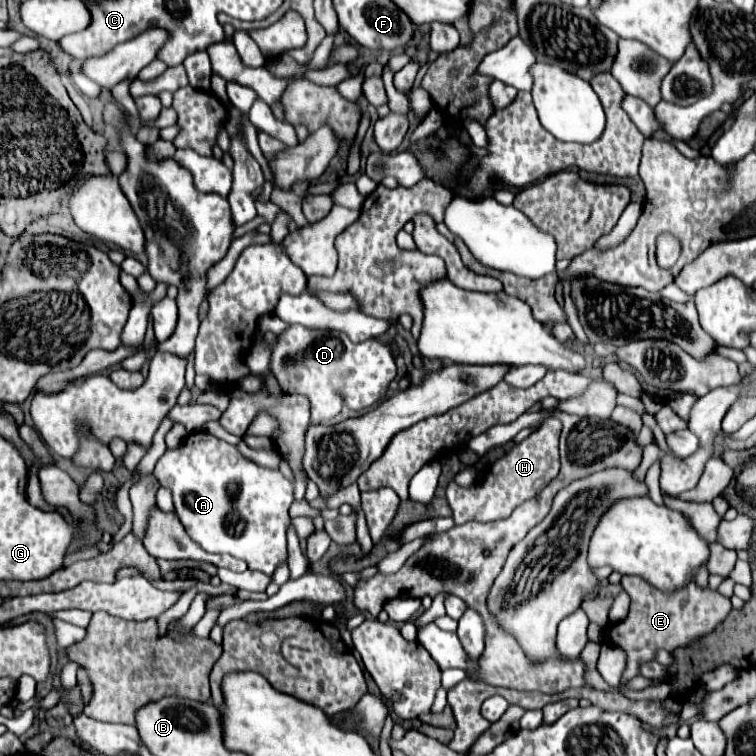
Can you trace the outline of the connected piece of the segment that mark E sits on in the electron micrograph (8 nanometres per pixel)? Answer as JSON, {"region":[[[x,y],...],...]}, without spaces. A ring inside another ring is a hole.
{"region":[[[624,576],[622,588],[632,598],[630,614],[626,616],[626,620],[608,626],[604,632],[606,642],[624,648],[628,654],[628,666],[622,676],[622,682],[638,676],[638,666],[642,662],[654,660],[654,652],[658,648],[672,652],[678,646],[688,646],[690,640],[710,634],[732,610],[732,604],[726,596],[710,588],[700,588],[694,578],[686,586],[674,592],[666,592],[666,594],[654,588],[652,584],[648,584],[646,580],[642,580],[640,576]]]}

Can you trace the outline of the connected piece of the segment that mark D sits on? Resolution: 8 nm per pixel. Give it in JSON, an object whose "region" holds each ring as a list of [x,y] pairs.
{"region":[[[290,326],[284,334],[278,336],[278,342],[272,344],[270,370],[284,392],[302,392],[304,396],[308,396],[312,404],[312,424],[324,424],[332,420],[336,414],[340,414],[344,406],[350,410],[364,410],[382,402],[388,384],[396,376],[396,362],[390,346],[374,338],[364,340],[360,344],[352,344],[352,340],[348,336],[342,336],[342,332],[296,330],[296,326]]]}

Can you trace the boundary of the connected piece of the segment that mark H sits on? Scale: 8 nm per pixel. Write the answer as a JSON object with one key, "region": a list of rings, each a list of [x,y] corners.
{"region":[[[548,418],[536,432],[516,444],[506,456],[496,460],[490,472],[476,480],[470,488],[462,488],[456,482],[450,482],[446,488],[446,498],[452,508],[452,518],[456,524],[464,524],[470,520],[476,522],[492,522],[502,520],[512,514],[512,510],[526,502],[530,496],[538,494],[554,476],[558,474],[558,436],[562,430],[562,422],[558,418]]]}

